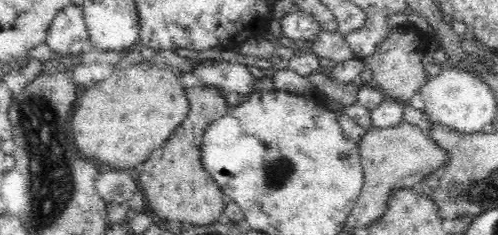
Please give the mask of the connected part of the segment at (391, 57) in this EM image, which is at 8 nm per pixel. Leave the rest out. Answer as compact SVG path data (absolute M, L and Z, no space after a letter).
M410 24L393 27L389 37L374 51L374 54L364 59L367 68L372 70L372 83L380 87L387 98L407 104L430 79L422 62L429 38Z

